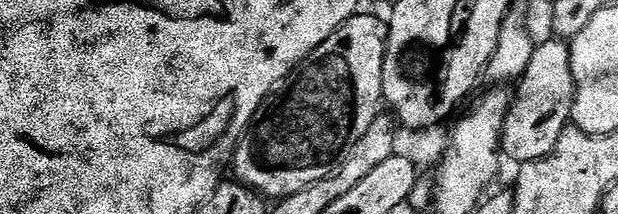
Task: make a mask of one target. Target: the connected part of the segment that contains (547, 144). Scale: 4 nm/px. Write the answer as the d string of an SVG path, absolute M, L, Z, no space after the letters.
M551 39L532 50L530 67L515 86L516 97L511 98L504 130L500 136L503 156L517 163L542 161L561 144L564 128L572 120L572 104L576 98L576 80L572 74L572 51L564 39Z

